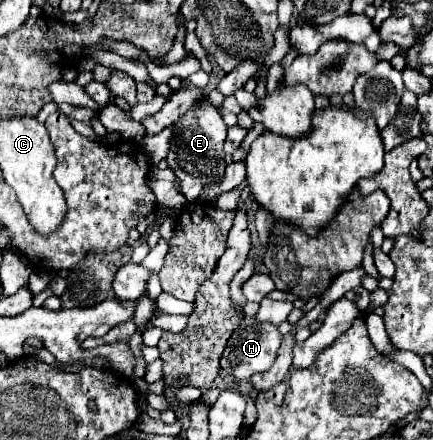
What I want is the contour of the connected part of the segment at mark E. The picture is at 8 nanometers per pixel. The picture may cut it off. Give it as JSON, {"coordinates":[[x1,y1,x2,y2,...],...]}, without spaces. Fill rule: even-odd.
{"coordinates":[[196,103,180,121,176,123,176,135,168,153,168,167,176,171,176,177,182,183,182,193,188,201,198,199,208,185,218,185,224,179,226,161,224,161,224,141,226,125,220,111,210,103]]}

